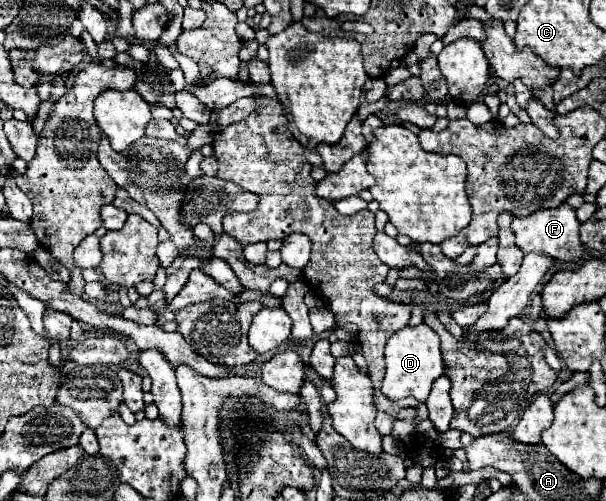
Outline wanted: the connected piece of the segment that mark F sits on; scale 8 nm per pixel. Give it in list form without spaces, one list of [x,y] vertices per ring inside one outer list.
[[[562,203],[554,209],[540,209],[526,217],[516,217],[512,221],[512,231],[516,235],[516,245],[524,253],[544,253],[554,257],[556,261],[576,261],[582,255],[582,241],[580,241],[580,221],[576,217],[574,207]]]

